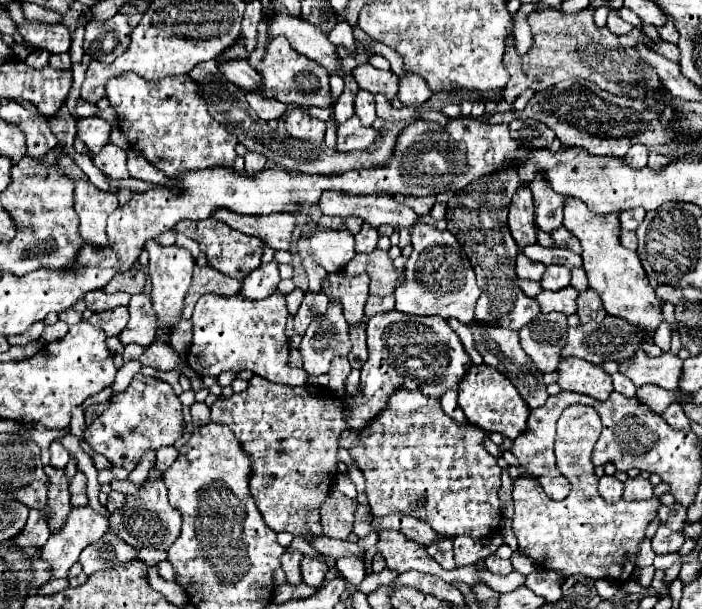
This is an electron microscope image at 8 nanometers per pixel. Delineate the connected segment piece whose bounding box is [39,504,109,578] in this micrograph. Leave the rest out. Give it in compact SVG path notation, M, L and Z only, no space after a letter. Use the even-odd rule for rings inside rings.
M71 508L65 524L57 534L51 534L39 556L53 566L53 578L65 578L69 568L79 560L79 554L91 542L97 542L107 532L109 522L93 508Z

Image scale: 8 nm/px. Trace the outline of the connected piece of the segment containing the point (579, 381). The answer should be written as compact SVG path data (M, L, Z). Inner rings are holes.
M563 358L559 362L559 386L561 390L573 390L587 394L595 400L607 400L613 392L613 378L595 364L581 358Z

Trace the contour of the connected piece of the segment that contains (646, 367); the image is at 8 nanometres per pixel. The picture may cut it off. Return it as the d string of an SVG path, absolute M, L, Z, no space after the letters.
M639 350L631 360L621 360L619 370L631 382L641 388L643 384L655 384L665 390L677 390L677 382L681 378L681 358L673 354L661 354L659 358L645 356L643 350Z

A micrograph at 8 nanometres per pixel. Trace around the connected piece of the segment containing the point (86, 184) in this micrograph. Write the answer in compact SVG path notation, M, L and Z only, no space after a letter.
M89 180L75 182L75 212L81 218L79 232L85 242L107 242L105 220L117 206L119 202L115 194L99 190Z

